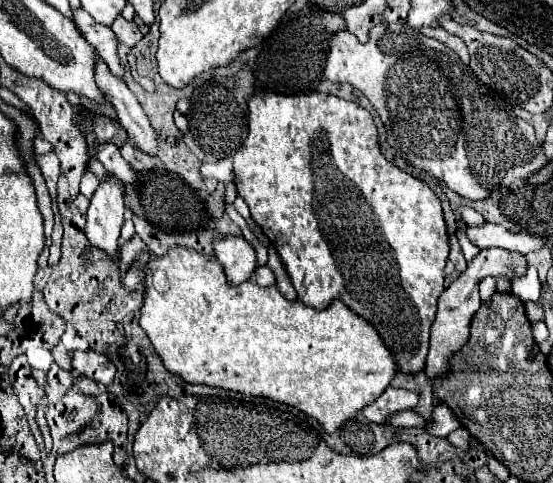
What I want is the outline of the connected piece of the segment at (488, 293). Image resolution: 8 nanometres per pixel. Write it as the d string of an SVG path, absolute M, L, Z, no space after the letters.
M494 277L482 279L480 281L480 299L482 299L482 305L490 305L494 293L496 293L496 279Z

